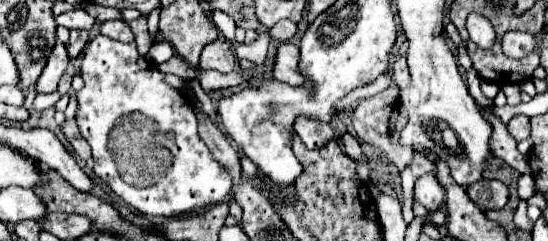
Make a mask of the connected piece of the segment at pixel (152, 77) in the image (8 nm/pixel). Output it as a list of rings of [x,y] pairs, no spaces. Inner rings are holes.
[[[96,35],[84,49],[82,79],[86,85],[76,93],[78,129],[92,147],[94,173],[128,207],[148,217],[186,217],[230,197],[228,171],[212,161],[198,137],[192,103],[164,81],[156,65],[136,51],[136,43]]]

